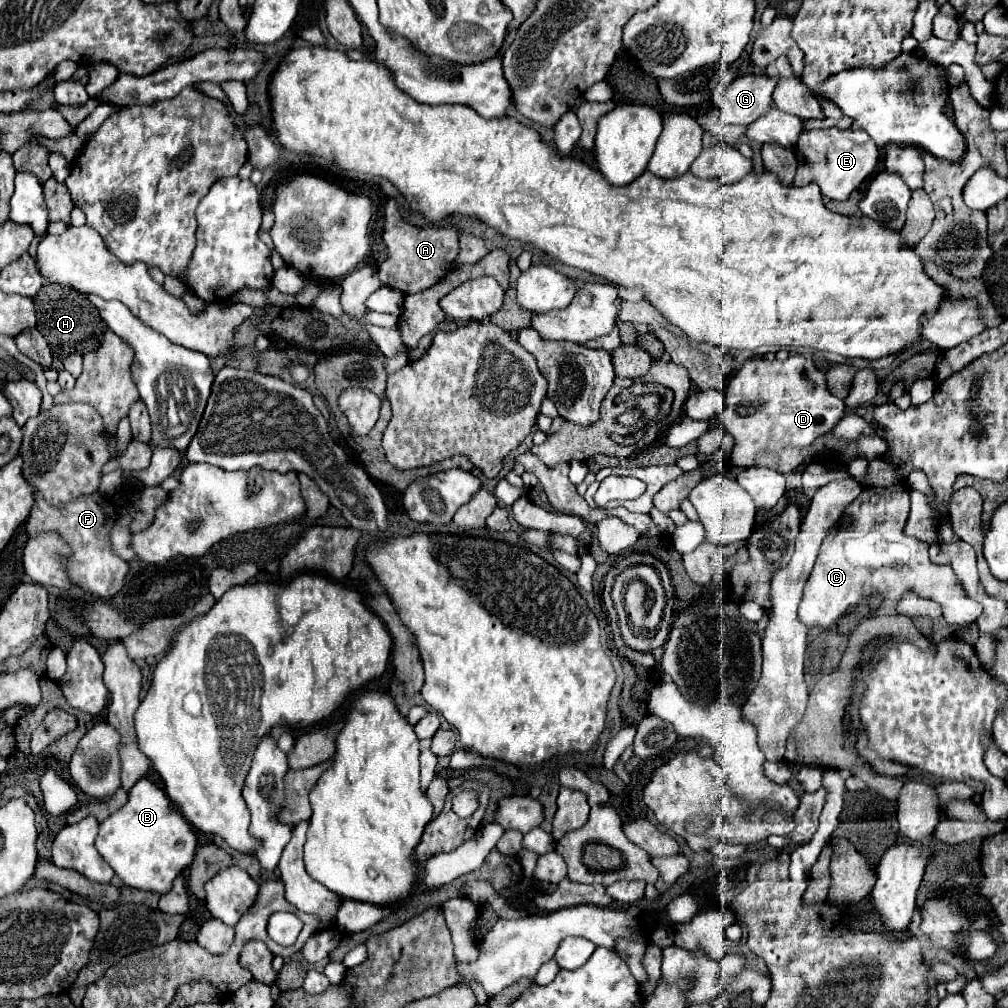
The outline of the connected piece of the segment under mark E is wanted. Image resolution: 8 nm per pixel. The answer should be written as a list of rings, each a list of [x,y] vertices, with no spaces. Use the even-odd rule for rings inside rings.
[[[811,130],[799,136],[795,146],[797,156],[797,174],[795,186],[817,182],[821,194],[829,200],[847,200],[849,194],[859,188],[859,184],[875,170],[879,160],[877,144],[863,130]]]

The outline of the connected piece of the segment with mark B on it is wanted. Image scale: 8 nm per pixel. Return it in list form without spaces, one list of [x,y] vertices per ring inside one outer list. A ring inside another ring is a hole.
[[[141,778],[131,788],[127,804],[101,822],[95,846],[125,886],[163,894],[171,890],[179,872],[191,866],[197,838],[191,824],[175,808],[171,798],[153,782]]]

